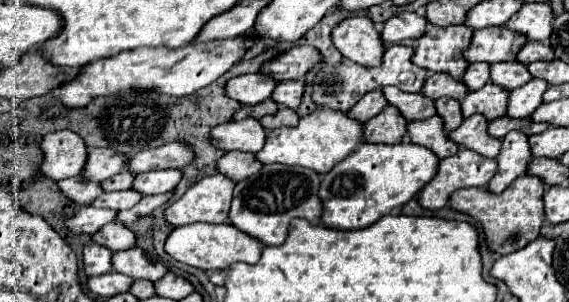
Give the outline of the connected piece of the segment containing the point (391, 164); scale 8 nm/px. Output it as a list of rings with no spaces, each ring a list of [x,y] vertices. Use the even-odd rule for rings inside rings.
[[[359,144],[343,162],[321,176],[319,198],[323,204],[321,224],[333,230],[367,228],[387,214],[399,214],[401,206],[435,176],[437,158],[417,144]]]

